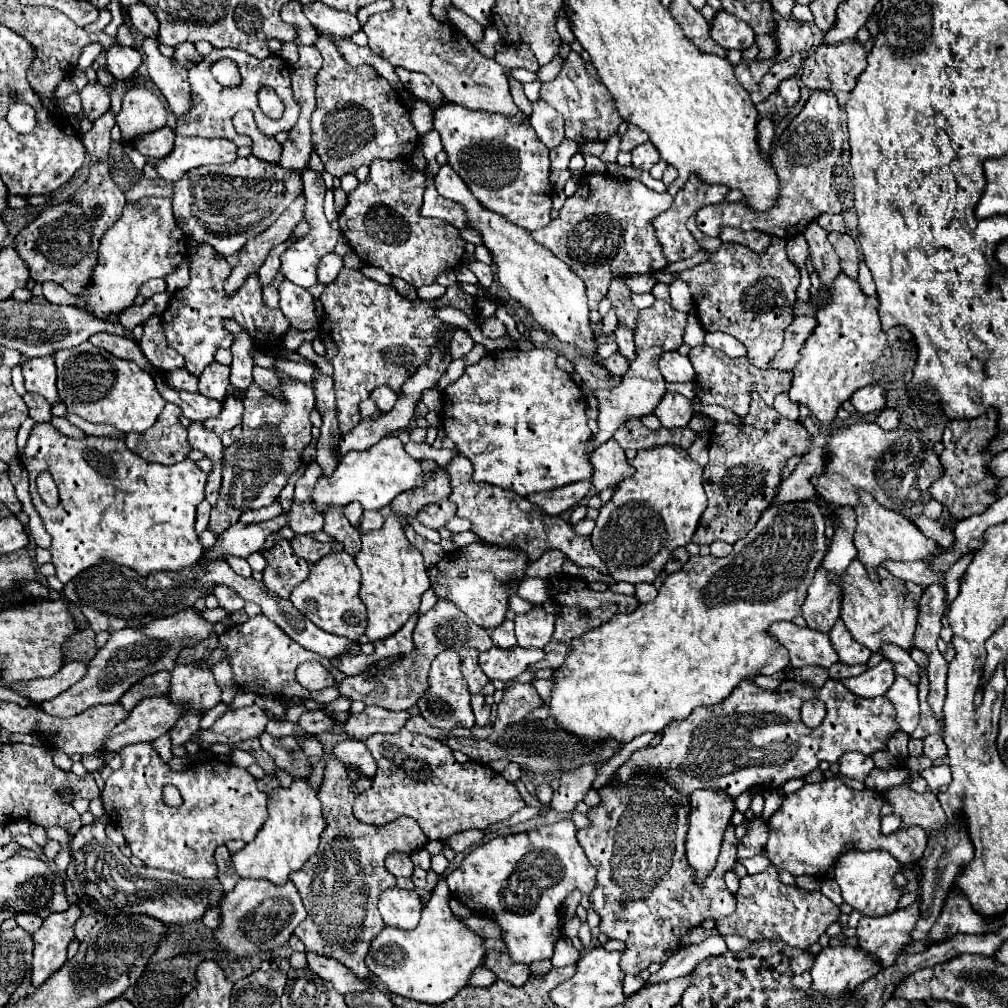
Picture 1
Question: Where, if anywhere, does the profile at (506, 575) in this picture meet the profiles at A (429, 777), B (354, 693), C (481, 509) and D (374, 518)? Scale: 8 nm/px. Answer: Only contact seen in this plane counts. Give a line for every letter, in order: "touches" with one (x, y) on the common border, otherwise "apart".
A: apart
B: touches (464, 612)
C: touches (507, 546)
D: apart

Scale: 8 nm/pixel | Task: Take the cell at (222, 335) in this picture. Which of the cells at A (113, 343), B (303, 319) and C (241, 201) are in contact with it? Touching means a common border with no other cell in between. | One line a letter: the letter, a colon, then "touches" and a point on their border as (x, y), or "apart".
A: apart
B: touches (285, 316)
C: touches (209, 245)

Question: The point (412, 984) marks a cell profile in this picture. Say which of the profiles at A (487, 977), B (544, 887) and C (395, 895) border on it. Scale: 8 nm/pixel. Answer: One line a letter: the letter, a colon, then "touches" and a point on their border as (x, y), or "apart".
A: touches (474, 972)
B: touches (448, 887)
C: touches (409, 929)

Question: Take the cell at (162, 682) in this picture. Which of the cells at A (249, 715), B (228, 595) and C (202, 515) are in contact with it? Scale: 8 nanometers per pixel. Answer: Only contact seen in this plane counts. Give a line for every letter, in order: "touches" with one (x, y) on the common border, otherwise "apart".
A: apart
B: apart
C: apart

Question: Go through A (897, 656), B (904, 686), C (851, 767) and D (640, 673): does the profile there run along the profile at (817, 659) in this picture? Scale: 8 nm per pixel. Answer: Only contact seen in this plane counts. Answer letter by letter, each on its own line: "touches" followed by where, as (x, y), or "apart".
A: apart
B: apart
C: apart
D: touches (777, 640)

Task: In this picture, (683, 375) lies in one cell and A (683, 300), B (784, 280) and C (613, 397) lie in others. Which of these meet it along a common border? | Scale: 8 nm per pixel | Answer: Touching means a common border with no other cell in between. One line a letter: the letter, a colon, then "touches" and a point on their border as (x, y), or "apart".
A: apart
B: apart
C: touches (659, 360)

